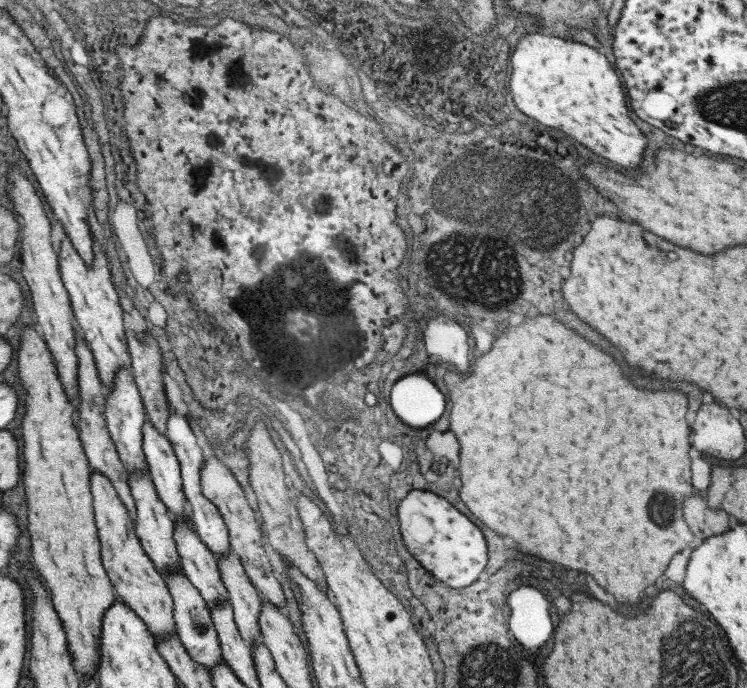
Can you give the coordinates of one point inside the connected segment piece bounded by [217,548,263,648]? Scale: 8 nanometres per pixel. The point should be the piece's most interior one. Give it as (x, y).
(246, 601)

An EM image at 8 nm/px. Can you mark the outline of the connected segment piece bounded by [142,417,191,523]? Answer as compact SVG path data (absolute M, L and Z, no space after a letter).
M146 417L142 428L142 448L146 457L147 470L162 502L169 508L174 522L191 522L184 511L181 466L171 442L160 434Z

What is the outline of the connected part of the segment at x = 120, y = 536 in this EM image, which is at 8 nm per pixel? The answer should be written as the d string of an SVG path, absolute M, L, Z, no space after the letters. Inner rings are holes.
M91 468L89 481L95 525L101 544L102 564L115 588L115 594L146 623L154 638L177 634L173 617L173 598L162 574L141 545L134 528L135 522L130 518L128 509L104 474Z

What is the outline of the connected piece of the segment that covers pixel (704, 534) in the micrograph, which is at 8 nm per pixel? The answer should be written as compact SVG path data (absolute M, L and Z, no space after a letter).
M692 496L684 502L684 518L695 538L703 541L731 529L730 515L724 509L712 510L705 496Z

